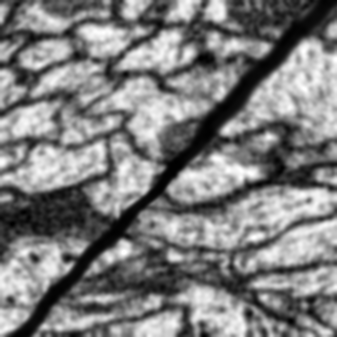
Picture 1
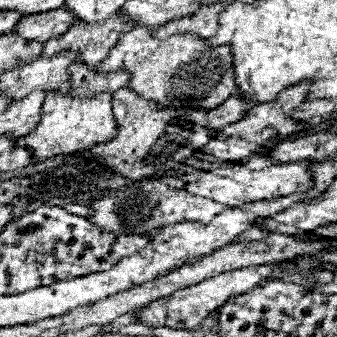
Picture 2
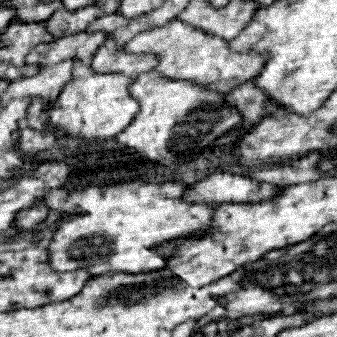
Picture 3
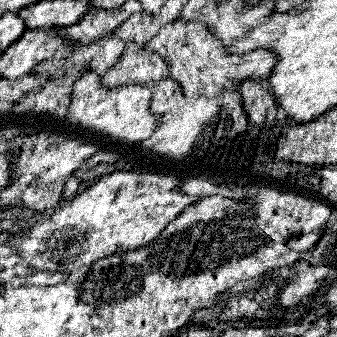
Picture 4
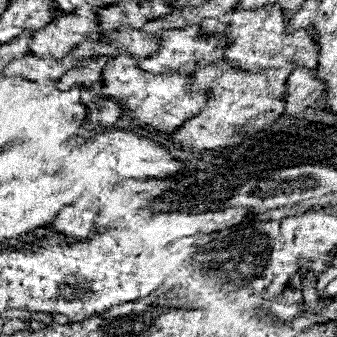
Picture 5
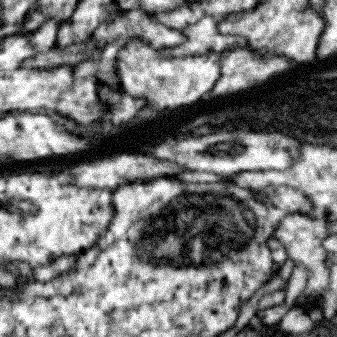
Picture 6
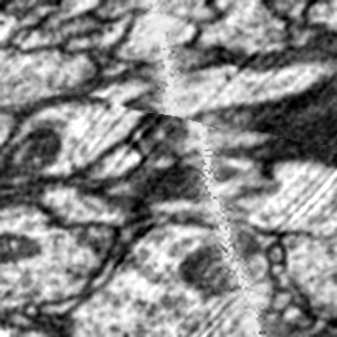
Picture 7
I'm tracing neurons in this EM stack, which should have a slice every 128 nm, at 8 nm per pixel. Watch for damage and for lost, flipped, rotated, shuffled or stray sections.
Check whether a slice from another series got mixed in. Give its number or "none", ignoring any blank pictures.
none

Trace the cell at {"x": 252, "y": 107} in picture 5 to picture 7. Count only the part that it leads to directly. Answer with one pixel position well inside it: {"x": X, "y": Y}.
{"x": 250, "y": 28}

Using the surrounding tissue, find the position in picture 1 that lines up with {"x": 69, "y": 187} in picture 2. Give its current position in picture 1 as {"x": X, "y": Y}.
{"x": 74, "y": 211}

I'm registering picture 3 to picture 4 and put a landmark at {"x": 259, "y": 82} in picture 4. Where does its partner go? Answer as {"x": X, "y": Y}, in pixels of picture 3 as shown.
{"x": 267, "y": 62}

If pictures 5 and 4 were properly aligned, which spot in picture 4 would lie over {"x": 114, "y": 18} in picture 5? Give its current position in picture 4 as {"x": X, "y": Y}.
{"x": 105, "y": 12}

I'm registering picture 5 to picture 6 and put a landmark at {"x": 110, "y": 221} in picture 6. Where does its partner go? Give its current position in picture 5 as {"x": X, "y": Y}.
{"x": 150, "y": 277}

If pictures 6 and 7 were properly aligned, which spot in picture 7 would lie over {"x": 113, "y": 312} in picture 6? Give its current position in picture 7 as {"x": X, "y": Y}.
{"x": 139, "y": 331}

